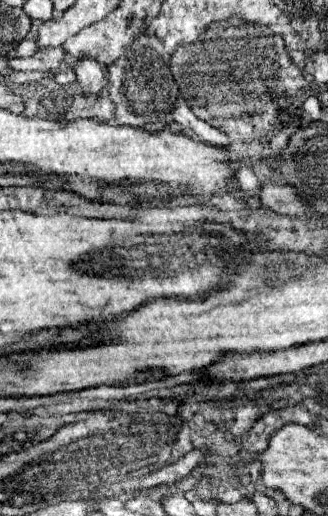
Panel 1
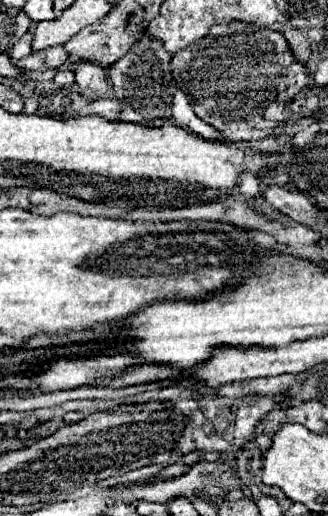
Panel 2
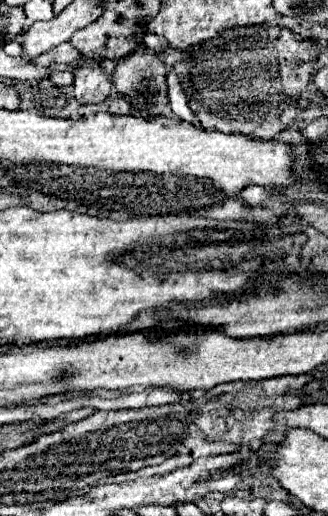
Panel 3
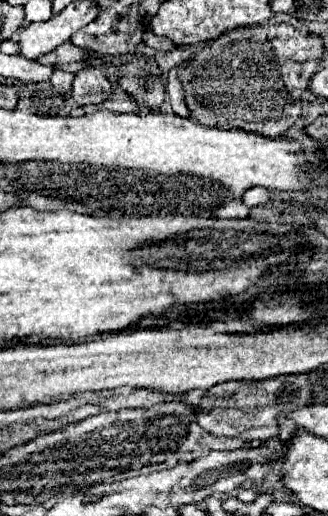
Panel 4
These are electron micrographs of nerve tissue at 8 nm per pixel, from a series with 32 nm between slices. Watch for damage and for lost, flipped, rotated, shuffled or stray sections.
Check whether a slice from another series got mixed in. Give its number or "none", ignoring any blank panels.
none

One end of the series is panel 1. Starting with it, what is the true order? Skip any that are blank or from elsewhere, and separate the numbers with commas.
1, 2, 3, 4

